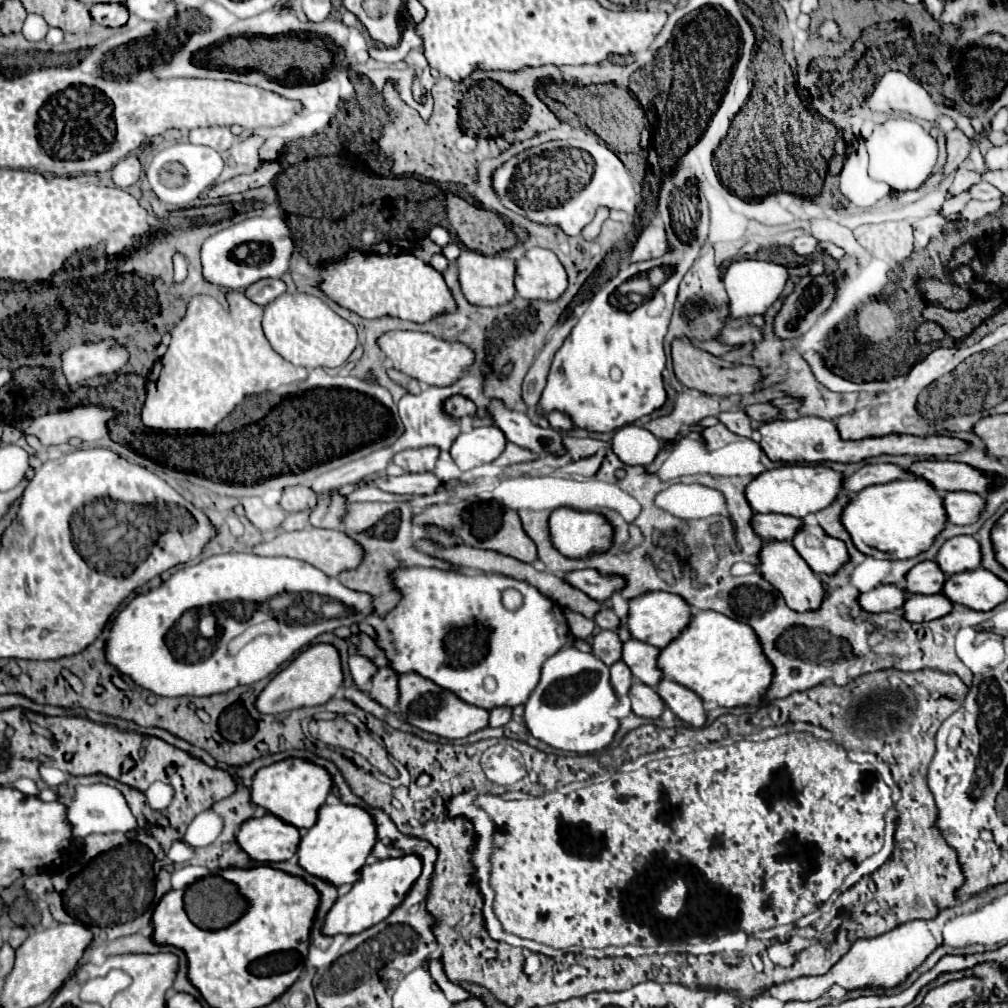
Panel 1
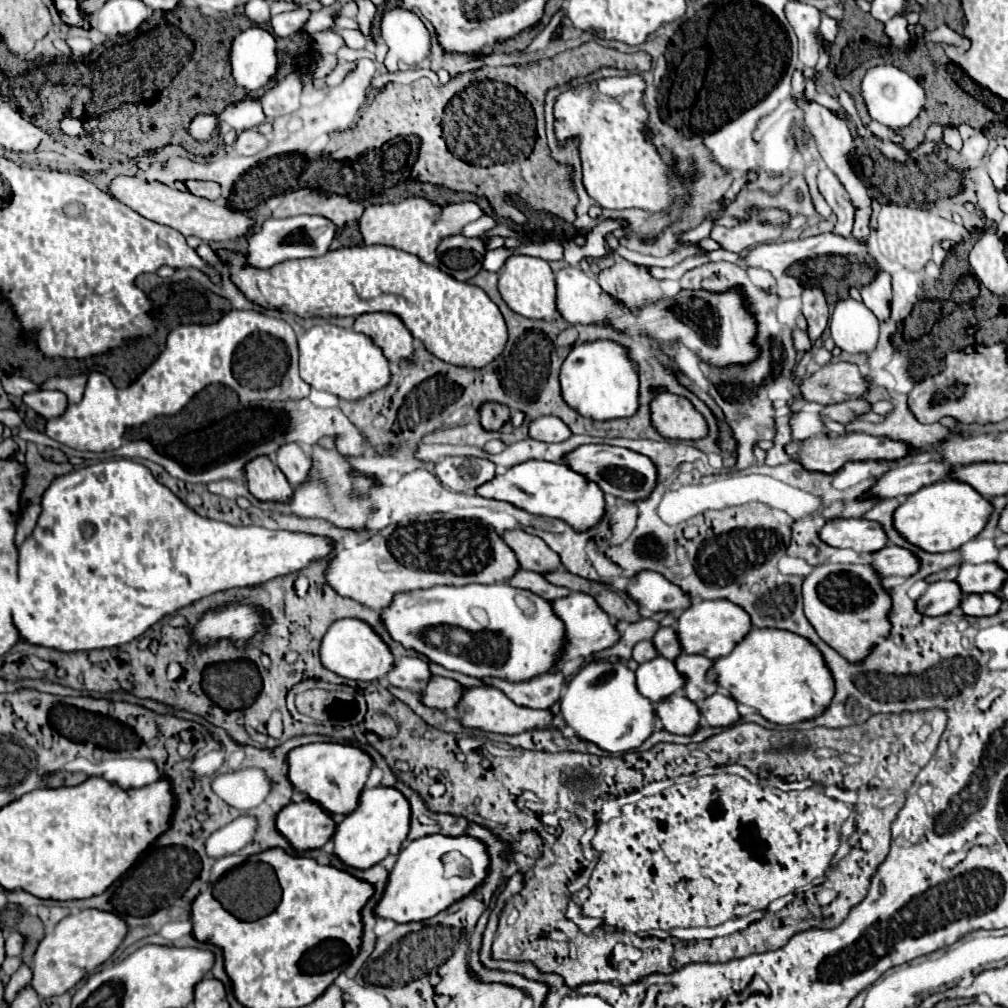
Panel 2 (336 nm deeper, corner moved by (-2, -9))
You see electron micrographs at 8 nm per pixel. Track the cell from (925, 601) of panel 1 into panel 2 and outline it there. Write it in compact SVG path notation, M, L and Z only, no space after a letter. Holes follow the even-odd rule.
M970 594L964 596L960 602L960 610L964 612L964 616L992 616L998 612L1002 600L996 594Z

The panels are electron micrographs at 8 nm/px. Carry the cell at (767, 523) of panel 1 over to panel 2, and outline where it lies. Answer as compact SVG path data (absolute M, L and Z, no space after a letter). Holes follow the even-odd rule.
M834 518L828 520L820 530L820 540L834 548L852 548L858 554L870 554L888 544L888 538L878 522Z

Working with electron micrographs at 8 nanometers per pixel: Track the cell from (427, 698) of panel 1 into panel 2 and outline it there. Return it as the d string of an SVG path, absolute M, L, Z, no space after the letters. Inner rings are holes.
M478 686L478 688L464 688L462 698L456 704L460 712L460 724L464 728L476 728L484 732L496 734L520 734L532 728L550 728L552 714L550 710L532 710L524 706L516 706L504 692L494 686Z

